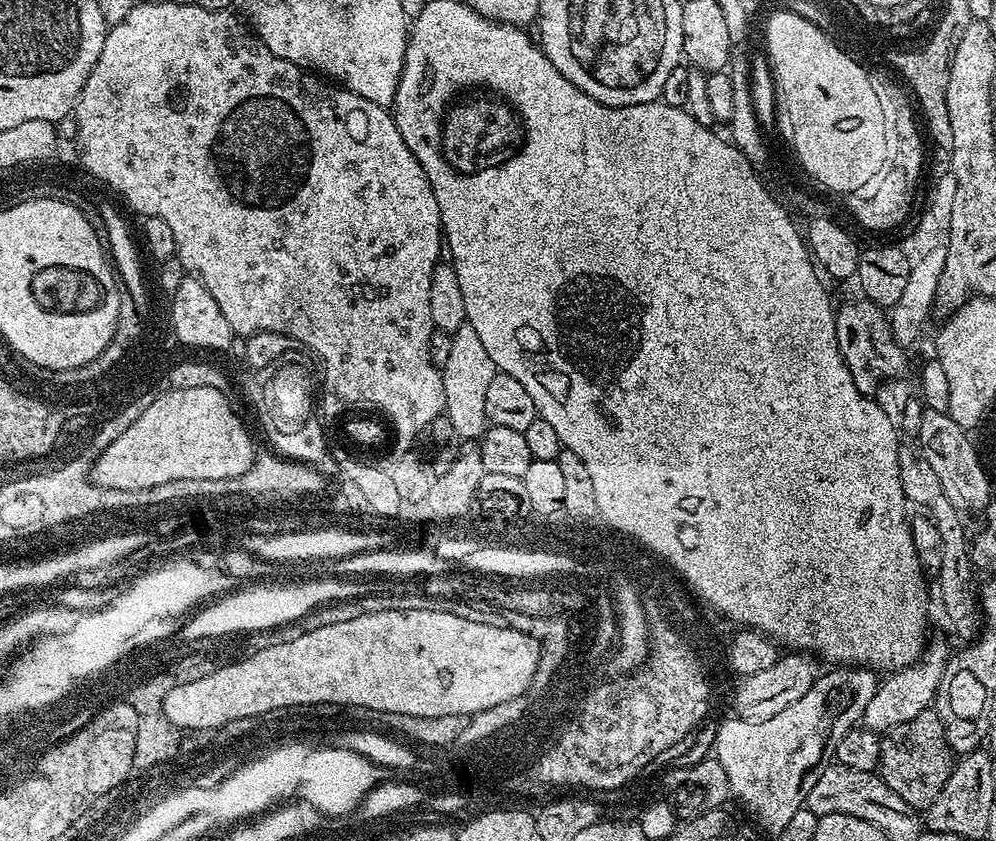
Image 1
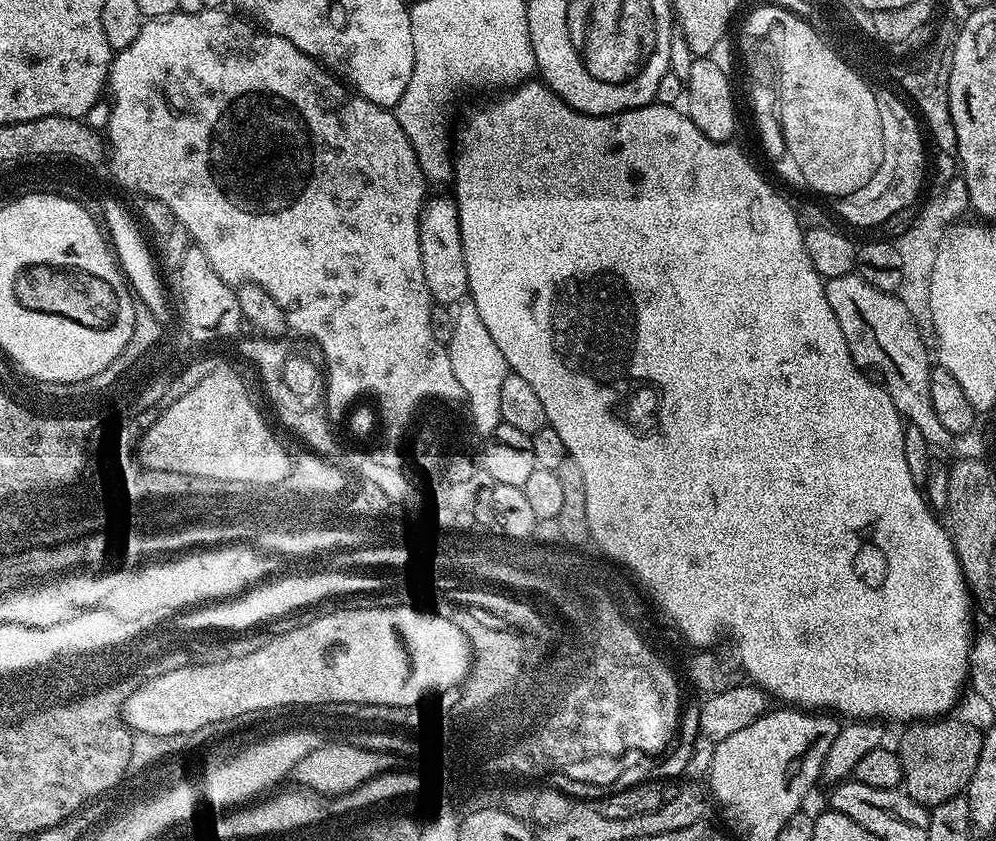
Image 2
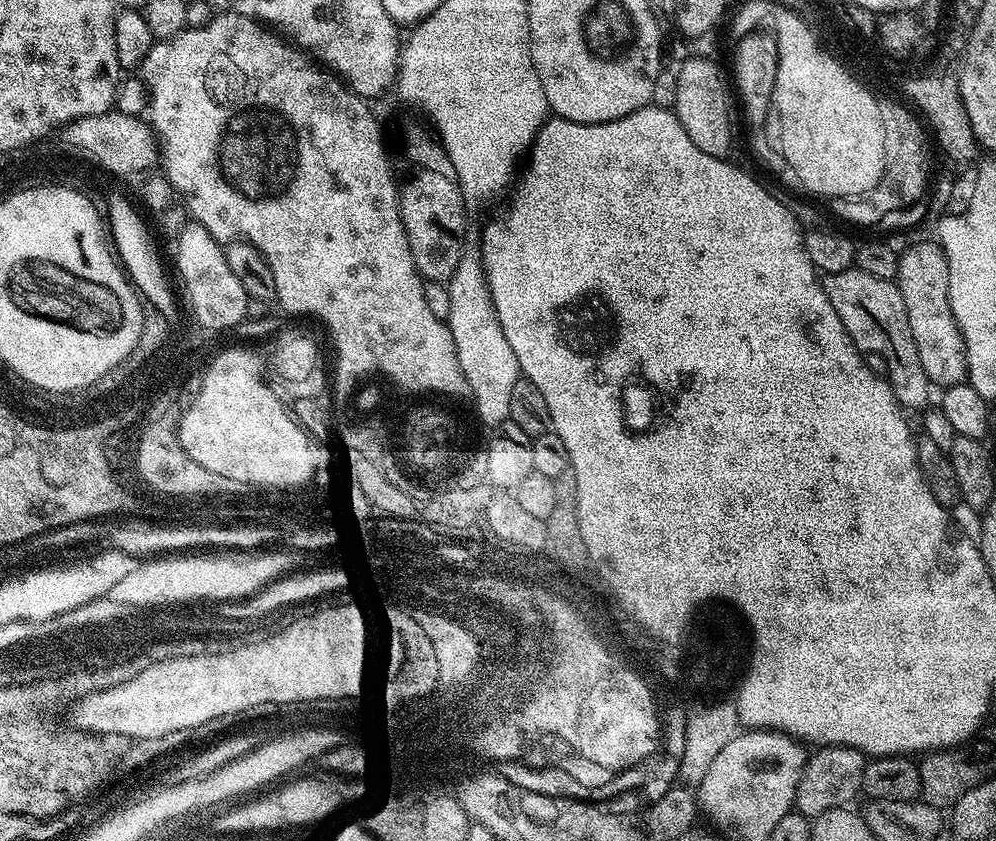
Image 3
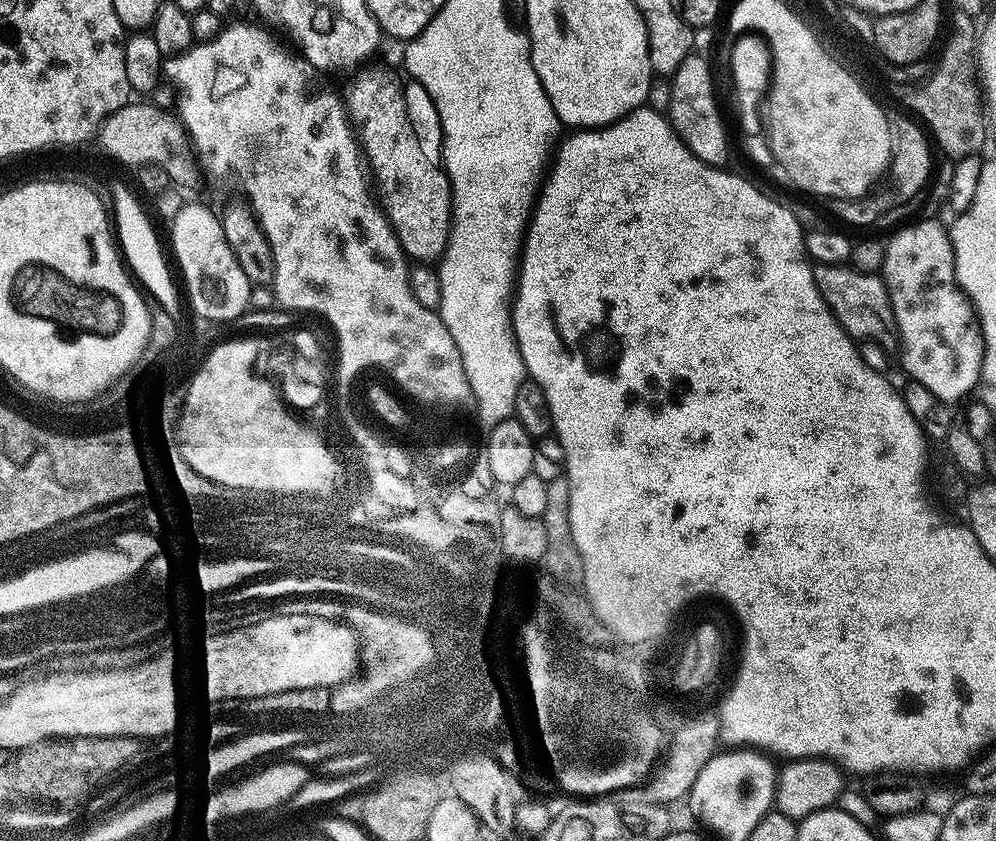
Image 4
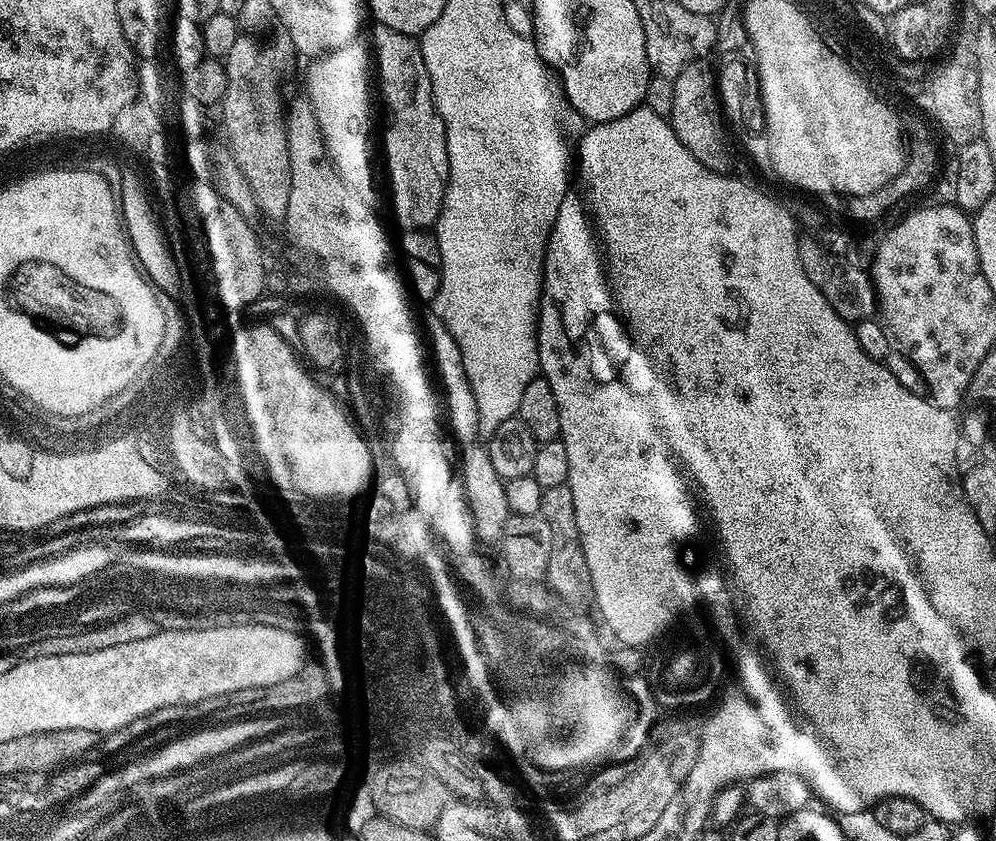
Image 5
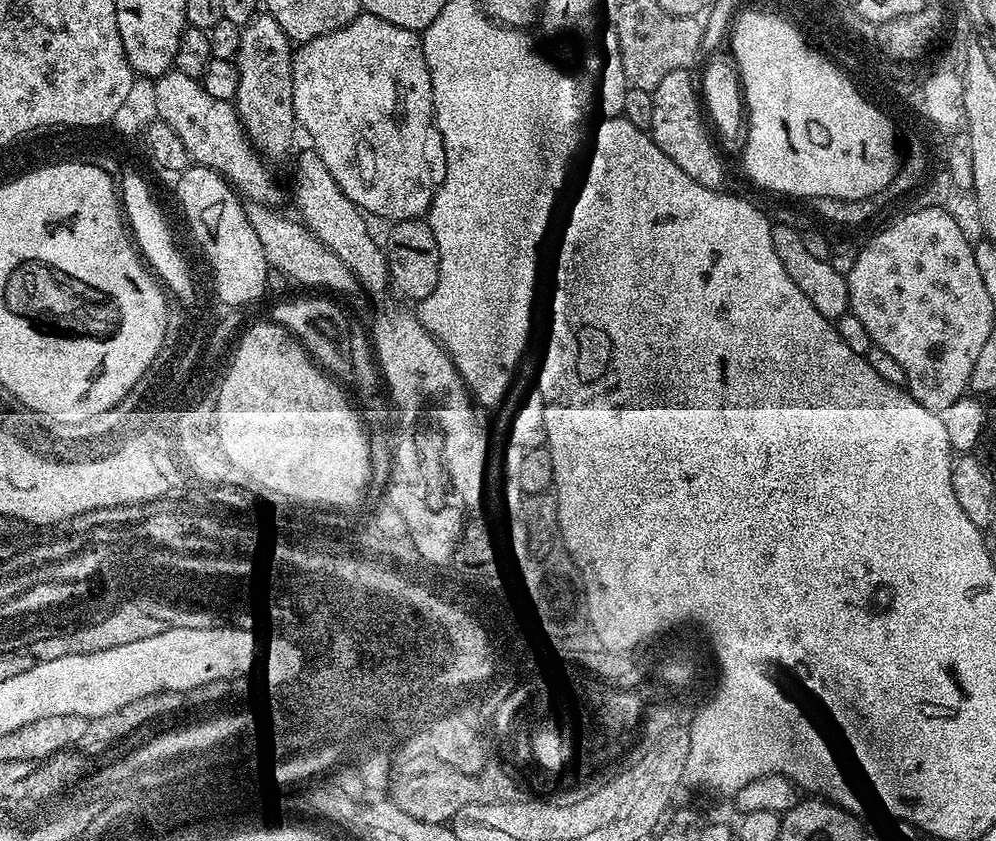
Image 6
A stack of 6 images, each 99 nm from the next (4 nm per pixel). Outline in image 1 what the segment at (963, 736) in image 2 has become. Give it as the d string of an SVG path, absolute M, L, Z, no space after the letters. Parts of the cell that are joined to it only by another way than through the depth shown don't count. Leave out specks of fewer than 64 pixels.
M932 710L902 722L880 736L880 766L878 774L911 808L925 810L934 802L954 765L954 752L944 736L943 724Z

